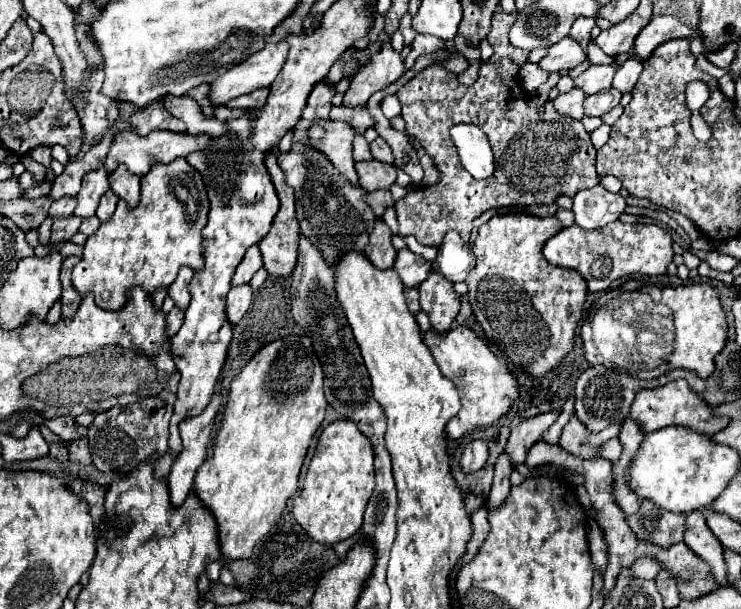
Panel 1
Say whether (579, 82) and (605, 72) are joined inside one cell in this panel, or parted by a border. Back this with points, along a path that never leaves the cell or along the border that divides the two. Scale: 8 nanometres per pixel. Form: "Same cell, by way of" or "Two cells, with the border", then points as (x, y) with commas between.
Same cell, by way of (591, 76)

